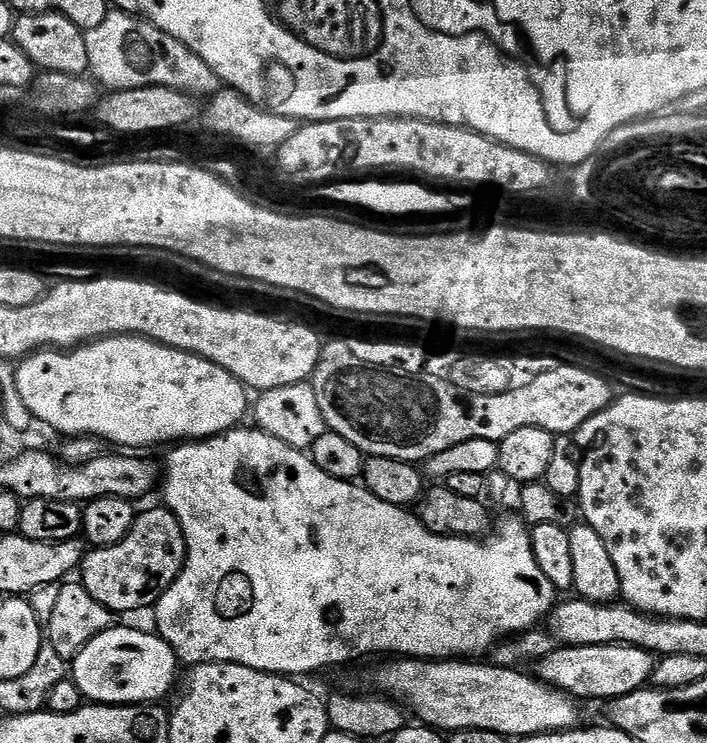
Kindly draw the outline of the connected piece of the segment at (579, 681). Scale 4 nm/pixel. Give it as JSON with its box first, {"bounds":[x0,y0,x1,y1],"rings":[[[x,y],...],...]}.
{"bounds":[538,644,657,702],"rings":[[[569,644],[558,646],[546,658],[538,662],[539,679],[565,692],[577,701],[601,700],[607,702],[622,698],[622,694],[634,694],[634,690],[645,687],[656,670],[657,657],[629,644],[599,644],[598,646],[578,646]]]}

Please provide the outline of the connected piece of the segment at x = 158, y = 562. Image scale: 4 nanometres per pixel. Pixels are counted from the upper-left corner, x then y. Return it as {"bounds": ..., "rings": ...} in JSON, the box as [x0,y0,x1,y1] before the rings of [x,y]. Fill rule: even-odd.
{"bounds":[78,506,188,614],"rings":[[[167,506],[148,508],[137,515],[134,526],[122,542],[85,551],[78,569],[79,579],[94,598],[113,614],[151,609],[178,578],[188,551],[182,526]]]}

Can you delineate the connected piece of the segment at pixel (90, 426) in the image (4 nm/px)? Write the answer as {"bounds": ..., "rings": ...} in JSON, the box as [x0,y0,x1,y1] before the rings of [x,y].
{"bounds":[16,336,250,450],"rings":[[[108,336],[105,340],[94,340],[90,344],[71,350],[41,350],[25,356],[19,361],[16,368],[16,381],[18,382],[18,394],[22,394],[26,406],[30,406],[30,414],[40,423],[49,424],[56,432],[61,432],[64,438],[95,438],[97,441],[109,440],[112,444],[121,444],[124,450],[144,450],[140,448],[152,448],[155,444],[175,445],[177,442],[195,442],[198,440],[210,440],[214,436],[220,436],[224,432],[230,432],[241,423],[244,415],[250,412],[250,392],[238,378],[234,378],[222,366],[210,362],[201,356],[195,356],[189,352],[183,352],[177,348],[171,348],[165,344],[159,344],[153,340],[147,340],[145,336]]]}

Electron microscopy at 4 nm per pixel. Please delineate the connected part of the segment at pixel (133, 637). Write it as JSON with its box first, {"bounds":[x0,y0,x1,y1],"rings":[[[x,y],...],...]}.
{"bounds":[70,626,178,706],"rings":[[[111,626],[98,633],[70,664],[70,676],[85,701],[92,704],[119,706],[122,704],[155,704],[163,701],[163,696],[172,688],[176,680],[176,664],[178,653],[158,634],[151,631],[139,632],[136,628],[118,628]]]}

